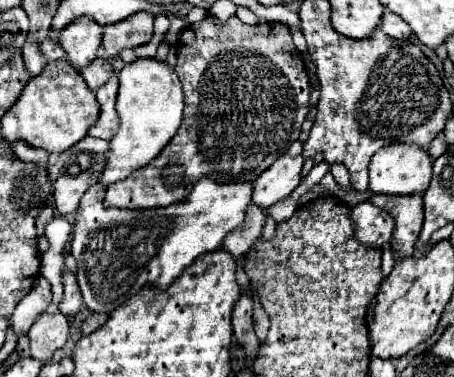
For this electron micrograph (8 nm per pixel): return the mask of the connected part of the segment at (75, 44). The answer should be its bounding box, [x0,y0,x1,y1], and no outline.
[61,18,103,68]

